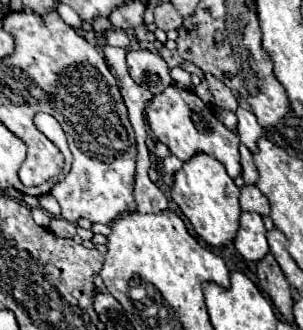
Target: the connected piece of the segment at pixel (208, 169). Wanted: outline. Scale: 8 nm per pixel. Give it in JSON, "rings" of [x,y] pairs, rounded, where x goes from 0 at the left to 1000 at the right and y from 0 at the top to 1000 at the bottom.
{"rings":[[[647,464],[574,524],[568,555],[568,603],[594,627],[594,639],[620,658],[640,700],[706,748],[733,748],[779,718],[779,688],[792,664],[792,621],[785,621],[785,567],[752,536],[739,500],[686,470]]]}

